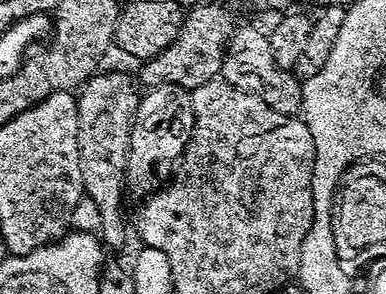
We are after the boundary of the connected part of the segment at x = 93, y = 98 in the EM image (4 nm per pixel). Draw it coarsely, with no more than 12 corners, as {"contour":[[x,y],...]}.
{"contour":[[99,71],[78,99],[80,175],[100,237],[126,229],[130,132],[140,100],[126,73]]}

